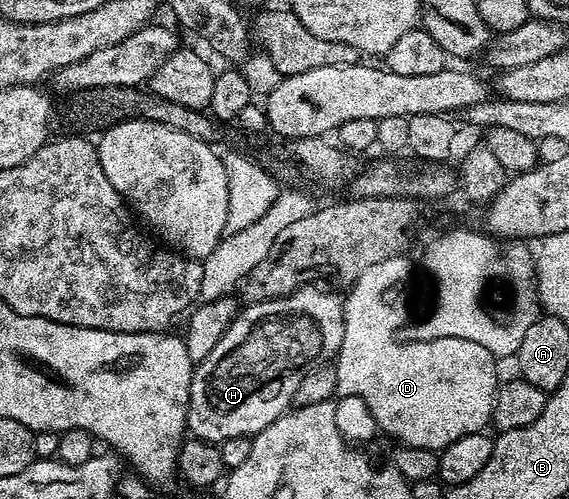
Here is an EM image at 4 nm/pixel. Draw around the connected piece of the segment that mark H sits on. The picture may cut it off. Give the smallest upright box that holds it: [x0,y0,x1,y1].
[186,284,344,444]

